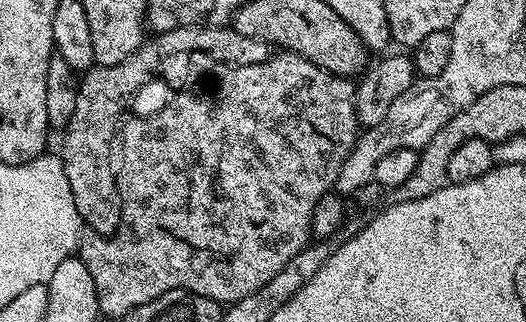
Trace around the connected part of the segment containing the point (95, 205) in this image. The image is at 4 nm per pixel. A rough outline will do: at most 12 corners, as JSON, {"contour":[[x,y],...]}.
{"contour":[[230,25],[147,38],[81,76],[60,154],[76,213],[109,237],[122,224],[110,164],[126,102],[182,58],[228,67],[270,44]]}

